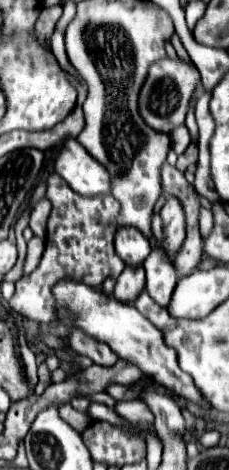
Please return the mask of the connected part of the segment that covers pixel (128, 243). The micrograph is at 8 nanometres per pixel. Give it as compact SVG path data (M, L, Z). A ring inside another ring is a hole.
M122 226L116 232L114 248L126 266L140 266L152 250L146 236L130 226Z

